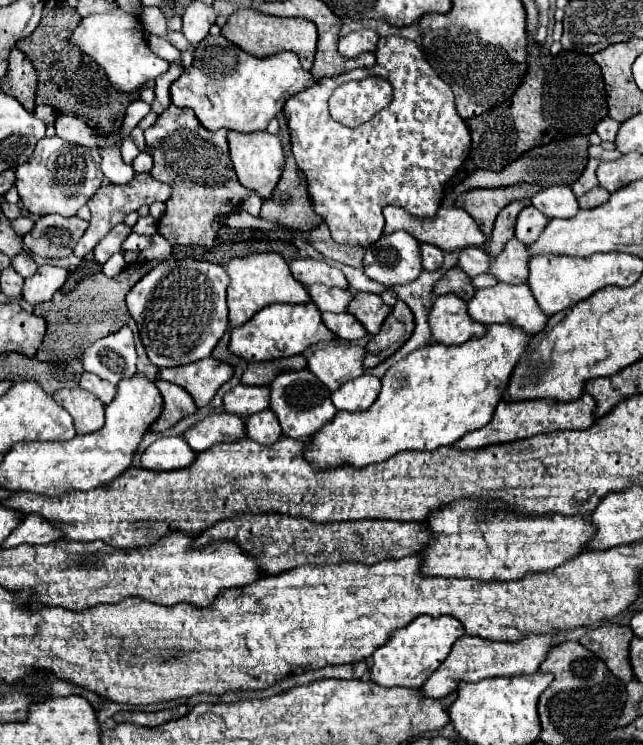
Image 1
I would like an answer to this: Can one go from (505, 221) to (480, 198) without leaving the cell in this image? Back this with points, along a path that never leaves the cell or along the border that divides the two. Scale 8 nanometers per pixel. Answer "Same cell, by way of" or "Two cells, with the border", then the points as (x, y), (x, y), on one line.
Two cells, with the border (487, 238), (492, 234), (498, 213), (506, 205), (517, 200), (531, 198)

